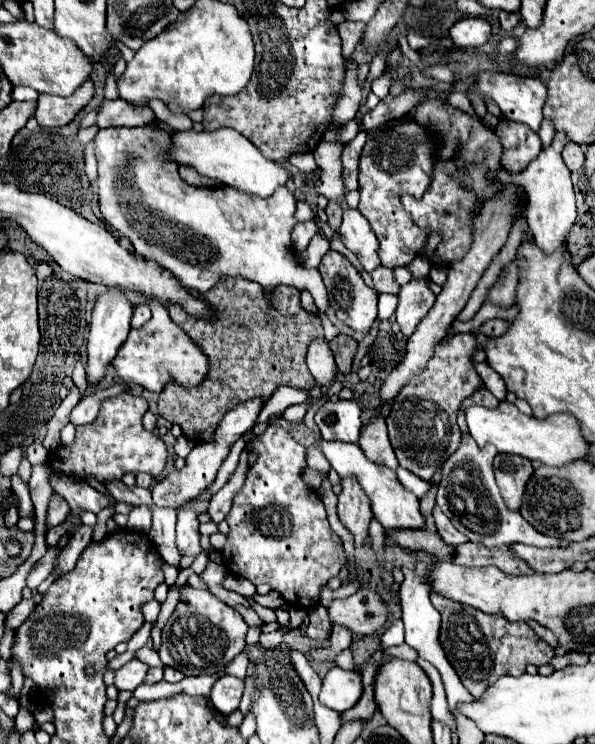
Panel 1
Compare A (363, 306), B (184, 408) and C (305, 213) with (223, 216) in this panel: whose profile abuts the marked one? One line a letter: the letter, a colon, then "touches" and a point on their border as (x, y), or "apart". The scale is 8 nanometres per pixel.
A: touches (325, 286)
B: touches (247, 279)
C: touches (294, 212)

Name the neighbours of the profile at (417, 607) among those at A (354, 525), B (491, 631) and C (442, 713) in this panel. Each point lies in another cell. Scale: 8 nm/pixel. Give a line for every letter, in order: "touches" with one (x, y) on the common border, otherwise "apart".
A: apart
B: touches (444, 651)
C: touches (441, 681)

